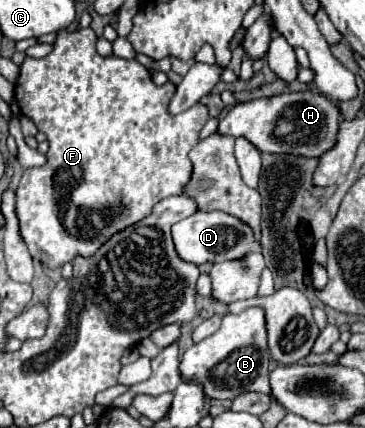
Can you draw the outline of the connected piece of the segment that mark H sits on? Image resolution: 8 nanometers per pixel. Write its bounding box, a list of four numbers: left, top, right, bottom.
[219,92,341,158]

